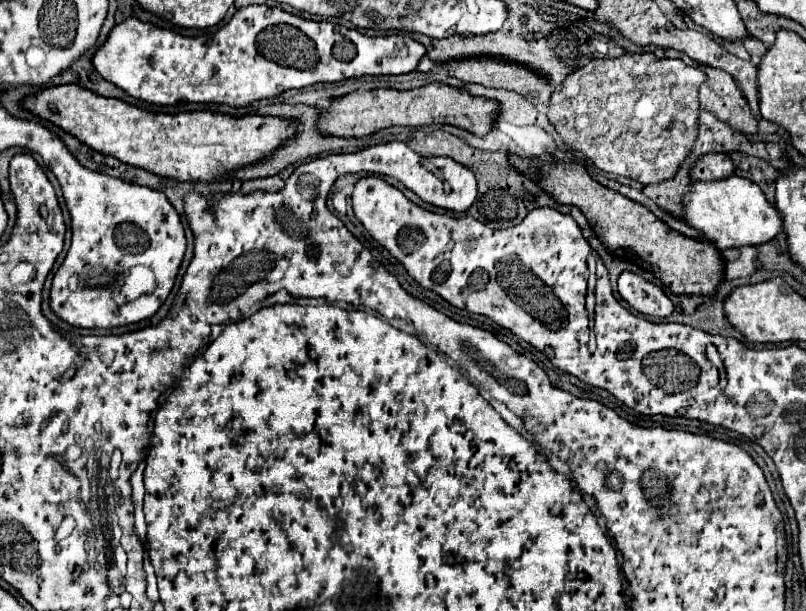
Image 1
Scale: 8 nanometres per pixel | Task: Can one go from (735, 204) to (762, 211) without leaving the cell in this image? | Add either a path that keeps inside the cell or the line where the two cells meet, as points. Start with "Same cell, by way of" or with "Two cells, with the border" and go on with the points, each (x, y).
Same cell, by way of (757, 202)

